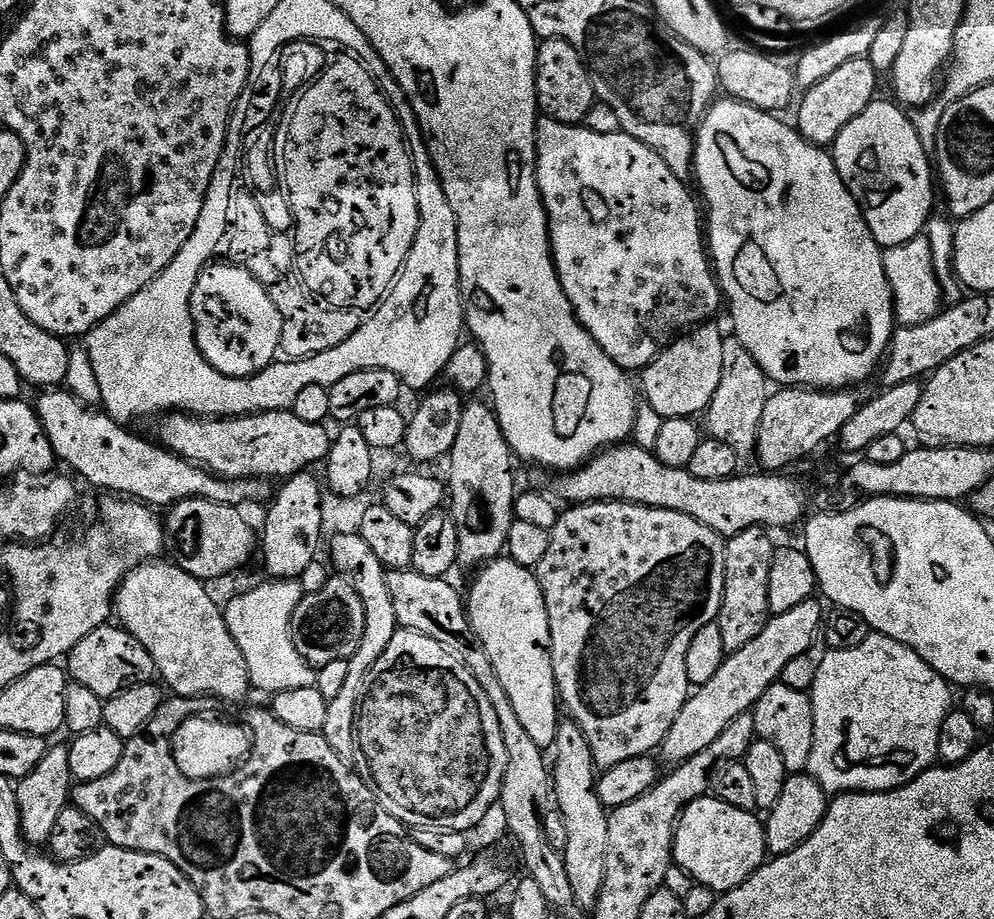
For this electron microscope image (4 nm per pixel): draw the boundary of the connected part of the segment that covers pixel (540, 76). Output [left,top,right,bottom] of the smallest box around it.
[536,40,597,126]

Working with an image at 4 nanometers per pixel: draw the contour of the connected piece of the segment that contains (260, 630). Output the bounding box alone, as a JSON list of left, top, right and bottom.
[223,579,317,694]

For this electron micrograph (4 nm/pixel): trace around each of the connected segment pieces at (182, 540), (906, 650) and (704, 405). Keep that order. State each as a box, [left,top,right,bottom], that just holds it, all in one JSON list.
[[166,500,258,582],[807,634,953,794],[642,323,724,419]]

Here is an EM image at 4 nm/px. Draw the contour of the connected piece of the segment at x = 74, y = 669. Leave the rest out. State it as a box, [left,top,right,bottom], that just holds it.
[66,626,157,698]

